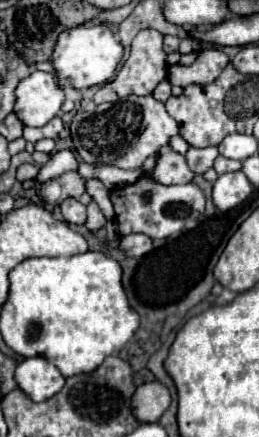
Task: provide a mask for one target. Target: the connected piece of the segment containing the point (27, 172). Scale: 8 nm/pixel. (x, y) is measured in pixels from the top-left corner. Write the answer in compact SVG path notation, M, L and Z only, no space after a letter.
M22 164L16 172L16 180L24 182L24 180L34 180L38 174L38 166L36 164Z

